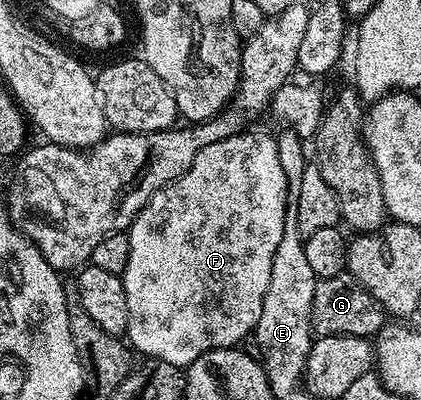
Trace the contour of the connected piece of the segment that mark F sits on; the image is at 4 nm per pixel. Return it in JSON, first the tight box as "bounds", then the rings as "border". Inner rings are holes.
{"bounds":[121,132,288,368],"border":[[[243,132],[216,140],[216,144],[208,144],[200,148],[196,160],[192,160],[192,168],[184,172],[175,182],[170,182],[164,188],[160,188],[144,204],[144,208],[134,218],[128,231],[128,264],[121,272],[121,280],[124,284],[124,296],[128,300],[128,324],[125,337],[129,345],[135,351],[138,350],[150,360],[161,360],[181,366],[183,368],[192,365],[200,356],[204,356],[209,350],[228,350],[242,344],[254,333],[254,326],[260,320],[260,308],[264,308],[264,292],[268,288],[268,279],[272,276],[272,256],[276,256],[276,244],[280,244],[280,236],[284,236],[284,220],[286,219],[286,197],[288,196],[288,180],[284,176],[284,170],[280,164],[280,153],[277,151],[275,135],[250,134]]]}

